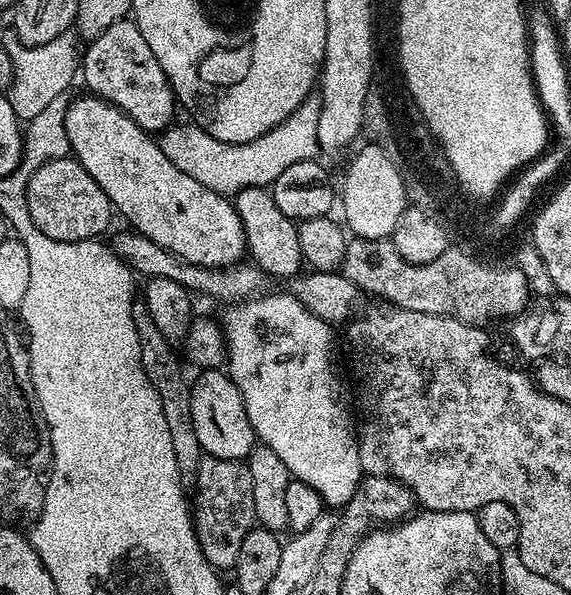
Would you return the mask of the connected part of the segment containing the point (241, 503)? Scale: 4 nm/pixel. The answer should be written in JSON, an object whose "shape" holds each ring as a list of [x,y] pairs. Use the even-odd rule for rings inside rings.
{"shape":[[[211,455],[202,458],[192,488],[192,518],[198,544],[211,567],[234,568],[236,557],[240,557],[240,544],[256,523],[249,466],[236,459],[221,459]]]}

